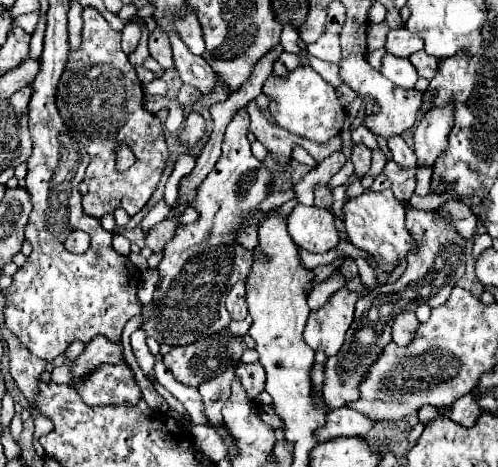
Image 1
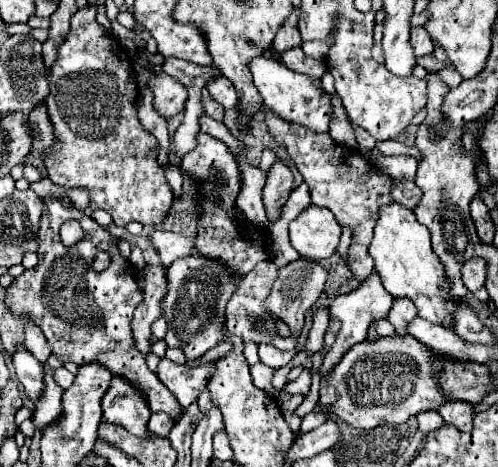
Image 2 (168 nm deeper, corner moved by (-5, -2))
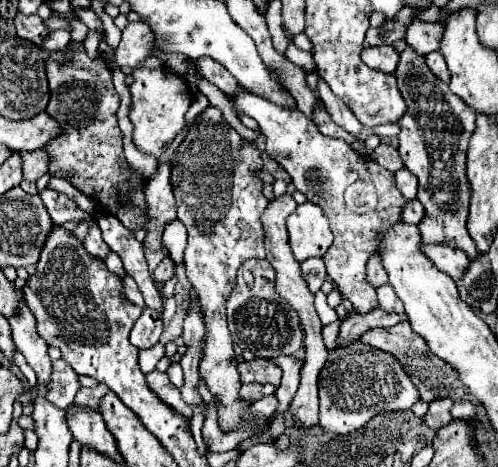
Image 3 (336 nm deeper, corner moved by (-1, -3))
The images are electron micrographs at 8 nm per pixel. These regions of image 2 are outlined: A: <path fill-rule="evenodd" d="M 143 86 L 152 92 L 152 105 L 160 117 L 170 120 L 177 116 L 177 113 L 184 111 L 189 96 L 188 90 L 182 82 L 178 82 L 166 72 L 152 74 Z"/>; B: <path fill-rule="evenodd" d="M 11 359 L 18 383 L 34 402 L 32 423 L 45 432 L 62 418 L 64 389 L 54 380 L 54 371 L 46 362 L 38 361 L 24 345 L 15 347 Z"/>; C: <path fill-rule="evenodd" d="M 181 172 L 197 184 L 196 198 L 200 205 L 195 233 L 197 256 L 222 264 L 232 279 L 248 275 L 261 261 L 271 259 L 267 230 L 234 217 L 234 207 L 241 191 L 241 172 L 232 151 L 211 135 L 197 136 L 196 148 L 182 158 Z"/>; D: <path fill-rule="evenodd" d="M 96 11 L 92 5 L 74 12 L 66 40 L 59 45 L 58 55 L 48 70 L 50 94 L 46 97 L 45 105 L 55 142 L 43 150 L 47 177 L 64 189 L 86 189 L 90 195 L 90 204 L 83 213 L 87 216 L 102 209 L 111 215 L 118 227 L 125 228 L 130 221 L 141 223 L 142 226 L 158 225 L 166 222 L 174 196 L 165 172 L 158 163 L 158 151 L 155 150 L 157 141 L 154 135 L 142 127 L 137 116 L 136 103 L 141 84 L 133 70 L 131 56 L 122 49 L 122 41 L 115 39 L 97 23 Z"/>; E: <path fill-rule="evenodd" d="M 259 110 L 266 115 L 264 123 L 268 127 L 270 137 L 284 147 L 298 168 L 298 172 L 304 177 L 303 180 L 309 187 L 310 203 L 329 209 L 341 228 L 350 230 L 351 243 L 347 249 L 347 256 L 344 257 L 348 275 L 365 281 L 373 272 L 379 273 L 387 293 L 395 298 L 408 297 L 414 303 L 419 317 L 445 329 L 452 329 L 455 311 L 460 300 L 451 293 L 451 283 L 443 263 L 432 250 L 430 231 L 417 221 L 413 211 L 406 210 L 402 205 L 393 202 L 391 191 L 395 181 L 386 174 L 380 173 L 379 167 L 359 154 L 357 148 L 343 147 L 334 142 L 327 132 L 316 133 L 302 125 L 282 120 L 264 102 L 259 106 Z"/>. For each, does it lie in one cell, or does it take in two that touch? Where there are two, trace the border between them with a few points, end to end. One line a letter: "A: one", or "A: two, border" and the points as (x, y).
A: one
B: two, border (41, 362), (42, 387), (38, 398), (34, 402)
C: one
D: one
E: two, border (392, 203), (385, 204), (380, 209), (372, 230), (368, 251), (375, 271)

